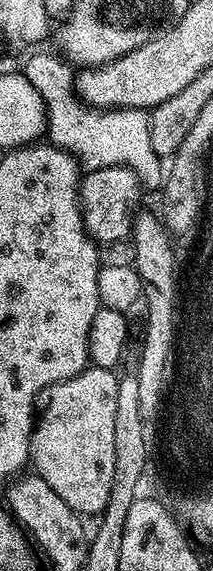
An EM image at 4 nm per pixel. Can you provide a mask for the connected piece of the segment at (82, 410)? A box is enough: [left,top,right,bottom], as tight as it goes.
[30,365,117,514]

